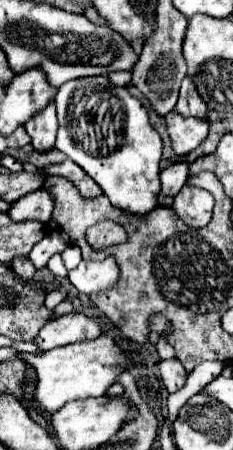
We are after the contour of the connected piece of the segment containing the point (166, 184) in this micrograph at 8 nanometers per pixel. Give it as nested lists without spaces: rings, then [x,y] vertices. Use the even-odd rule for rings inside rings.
[[[181,161],[181,163],[173,163],[167,169],[161,171],[161,191],[165,195],[175,197],[179,193],[179,189],[185,185],[189,177],[189,163]]]

